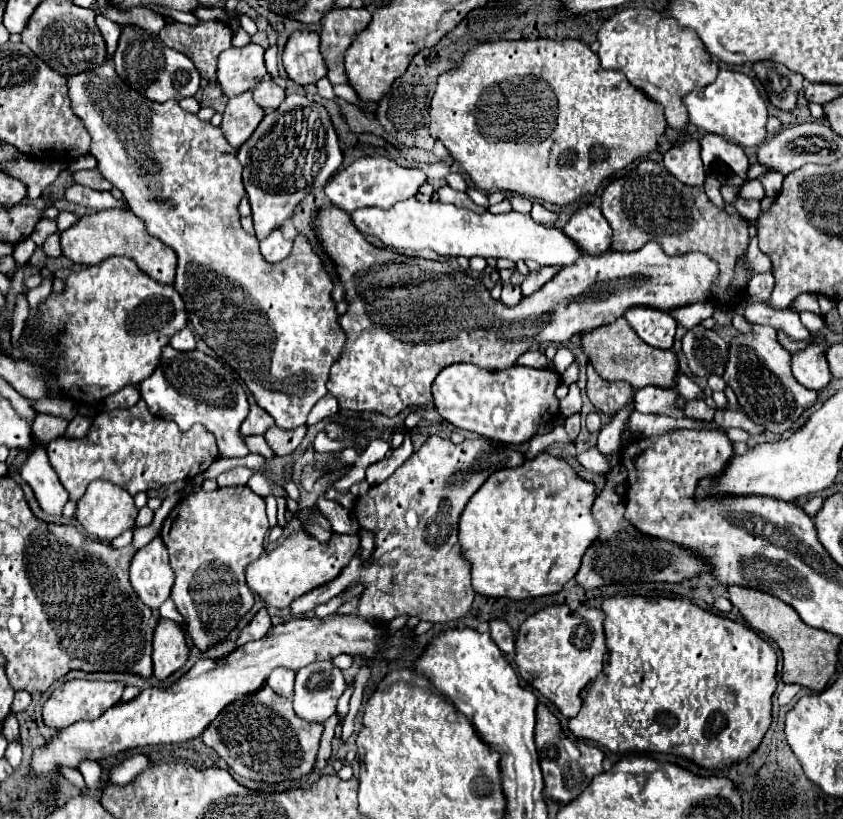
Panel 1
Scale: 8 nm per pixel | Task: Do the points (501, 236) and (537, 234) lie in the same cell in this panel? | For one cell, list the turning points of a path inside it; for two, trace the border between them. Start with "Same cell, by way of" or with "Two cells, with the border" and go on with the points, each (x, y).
Same cell, by way of (519, 234)

